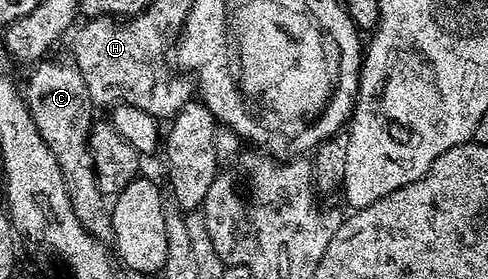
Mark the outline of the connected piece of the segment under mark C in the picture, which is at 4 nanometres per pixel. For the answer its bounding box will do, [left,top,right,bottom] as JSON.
[24,59,113,241]

